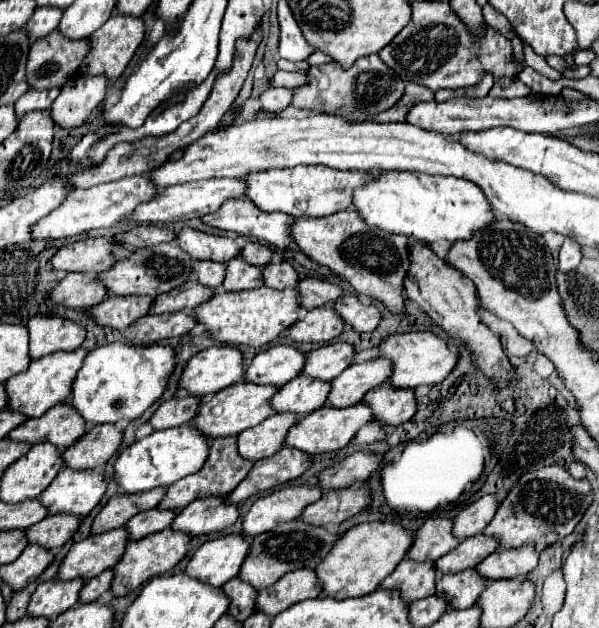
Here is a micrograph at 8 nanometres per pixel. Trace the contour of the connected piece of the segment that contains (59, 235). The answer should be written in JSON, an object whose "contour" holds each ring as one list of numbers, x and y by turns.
{"contour":[[133,175,133,177,125,177,111,183,101,183,89,189,73,189,73,193,69,193,57,209,53,209,47,217,43,217,31,227,31,239,63,239,63,237,73,237,73,235,91,231,91,229,111,227,123,217,127,217,129,213,133,213,133,209,139,203,149,201,153,193,155,189,149,189,149,181,145,181,143,175]]}

